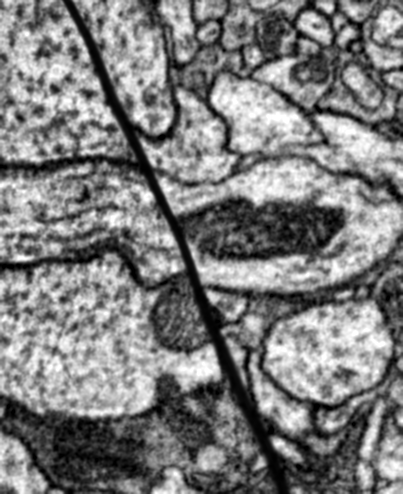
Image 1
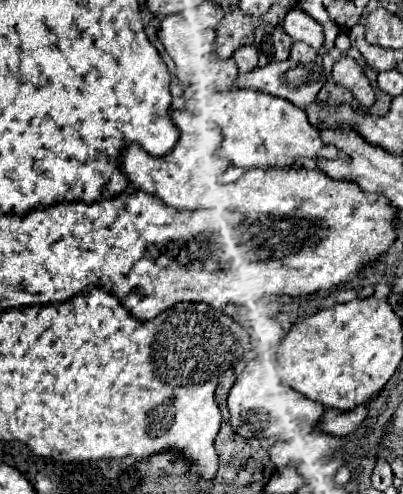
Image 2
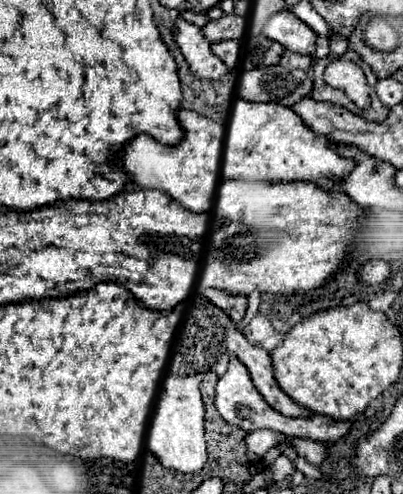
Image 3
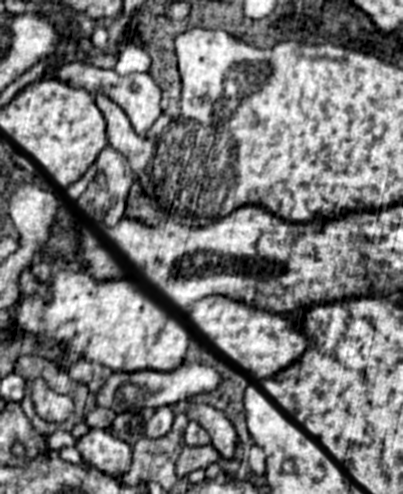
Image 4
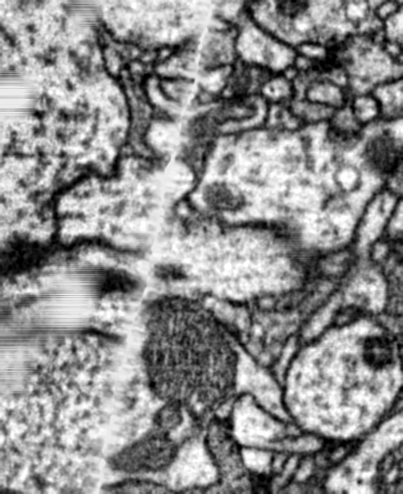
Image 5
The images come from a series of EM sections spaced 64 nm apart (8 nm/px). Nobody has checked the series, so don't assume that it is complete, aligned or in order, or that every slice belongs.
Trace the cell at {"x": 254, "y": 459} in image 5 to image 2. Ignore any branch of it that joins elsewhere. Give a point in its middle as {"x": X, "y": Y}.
{"x": 282, "y": 453}

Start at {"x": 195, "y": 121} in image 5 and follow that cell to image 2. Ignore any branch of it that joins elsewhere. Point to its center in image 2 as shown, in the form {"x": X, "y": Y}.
{"x": 298, "y": 82}

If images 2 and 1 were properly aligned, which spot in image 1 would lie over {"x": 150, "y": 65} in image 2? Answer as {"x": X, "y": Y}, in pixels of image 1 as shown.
{"x": 150, "y": 42}

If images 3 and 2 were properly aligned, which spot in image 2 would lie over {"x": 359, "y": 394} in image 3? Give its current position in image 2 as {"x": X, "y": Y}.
{"x": 362, "y": 388}

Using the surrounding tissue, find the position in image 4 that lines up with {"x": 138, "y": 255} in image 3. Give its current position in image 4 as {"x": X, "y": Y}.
{"x": 272, "y": 253}

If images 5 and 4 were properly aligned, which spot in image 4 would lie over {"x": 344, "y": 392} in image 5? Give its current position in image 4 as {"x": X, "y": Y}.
{"x": 40, "y": 123}

